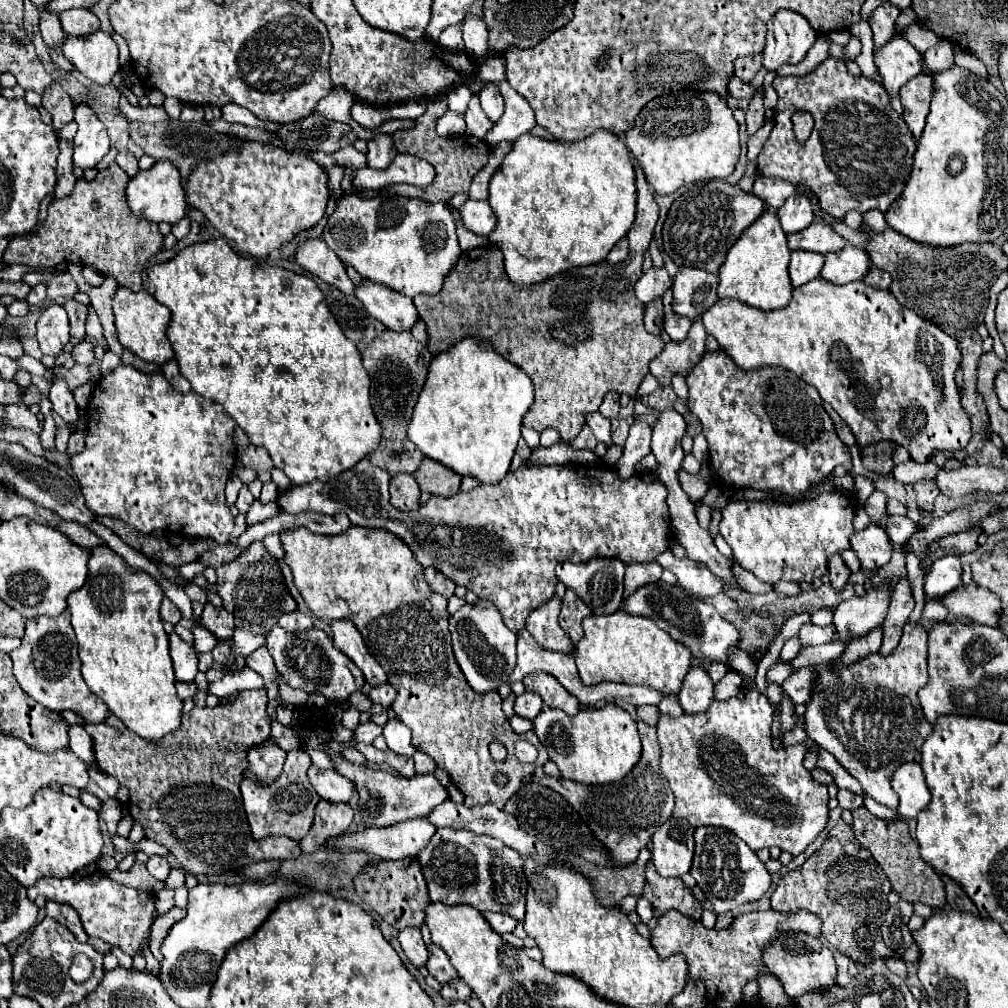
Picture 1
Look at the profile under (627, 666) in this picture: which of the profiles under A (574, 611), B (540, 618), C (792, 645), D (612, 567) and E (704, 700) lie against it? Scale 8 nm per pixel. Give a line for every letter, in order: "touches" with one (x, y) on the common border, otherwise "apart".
A: touches (582, 628)
B: touches (575, 650)
C: apart
D: touches (606, 614)
E: touches (683, 679)

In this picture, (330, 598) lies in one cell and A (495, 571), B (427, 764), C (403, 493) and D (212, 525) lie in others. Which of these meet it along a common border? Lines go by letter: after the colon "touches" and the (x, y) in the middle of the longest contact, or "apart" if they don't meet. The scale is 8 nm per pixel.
A: touches (397, 536)
B: touches (428, 755)
C: apart
D: apart

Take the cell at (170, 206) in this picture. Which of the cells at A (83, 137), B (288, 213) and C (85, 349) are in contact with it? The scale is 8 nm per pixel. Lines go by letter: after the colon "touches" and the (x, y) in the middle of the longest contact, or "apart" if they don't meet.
A: apart
B: touches (186, 198)
C: apart

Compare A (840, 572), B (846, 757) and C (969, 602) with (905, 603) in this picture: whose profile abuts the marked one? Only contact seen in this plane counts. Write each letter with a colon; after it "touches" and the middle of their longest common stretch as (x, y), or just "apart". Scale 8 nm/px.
A: apart
B: touches (897, 645)
C: apart

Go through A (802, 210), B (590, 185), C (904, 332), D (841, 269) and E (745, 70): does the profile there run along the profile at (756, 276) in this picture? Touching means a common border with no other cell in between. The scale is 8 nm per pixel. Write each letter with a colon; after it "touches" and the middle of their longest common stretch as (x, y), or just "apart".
A: touches (780, 223)
B: apart
C: touches (758, 307)
D: apart
E: apart

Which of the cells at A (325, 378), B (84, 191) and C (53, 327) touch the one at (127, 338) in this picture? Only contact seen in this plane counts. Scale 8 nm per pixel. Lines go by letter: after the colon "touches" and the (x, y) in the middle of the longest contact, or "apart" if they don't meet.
A: touches (169, 321)
B: touches (130, 288)
C: apart

